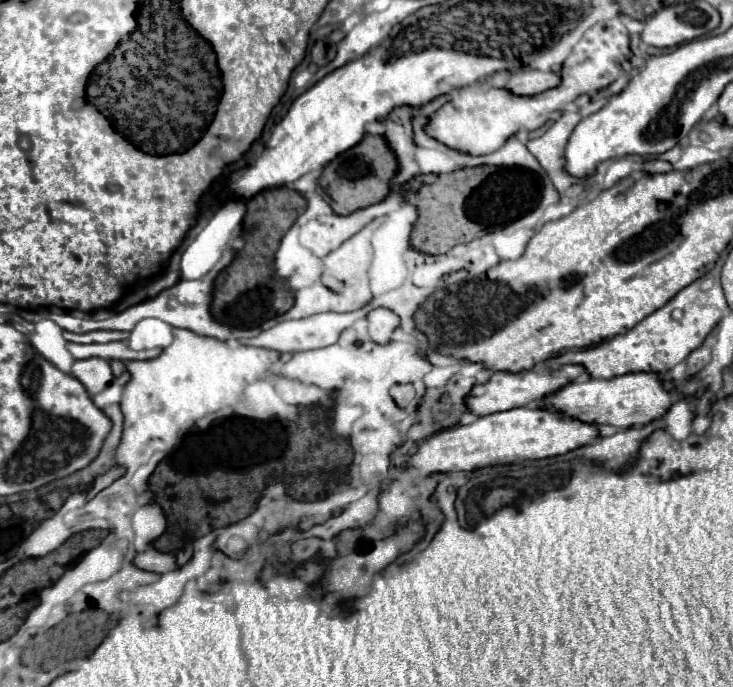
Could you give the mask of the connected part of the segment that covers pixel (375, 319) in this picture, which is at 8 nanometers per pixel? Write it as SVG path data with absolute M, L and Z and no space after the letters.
M377 308L369 312L369 336L377 344L387 344L391 340L393 330L399 326L399 316L387 308Z

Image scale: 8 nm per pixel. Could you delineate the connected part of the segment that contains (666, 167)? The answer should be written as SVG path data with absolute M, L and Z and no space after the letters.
M647 158L643 160L643 170L645 172L651 172L651 174L657 174L657 172L669 172L673 166L665 160L659 160L659 158Z

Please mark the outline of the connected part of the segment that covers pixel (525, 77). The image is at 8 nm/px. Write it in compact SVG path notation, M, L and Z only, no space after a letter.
M523 68L515 72L509 82L503 86L513 96L533 96L539 92L545 92L549 88L555 88L559 84L559 76L553 72L541 72L533 68Z

